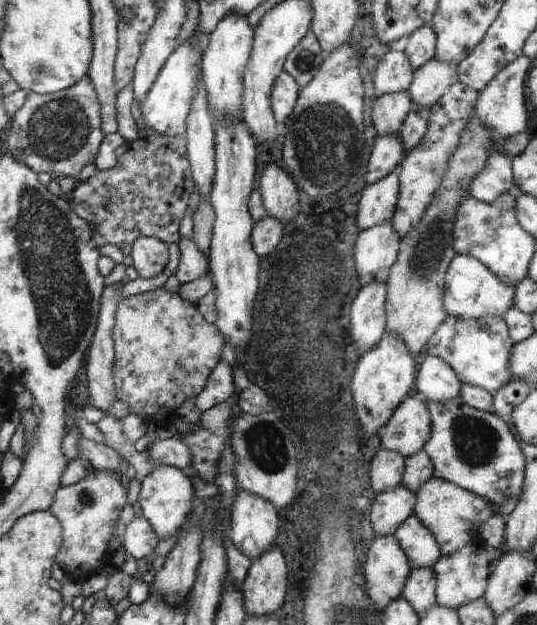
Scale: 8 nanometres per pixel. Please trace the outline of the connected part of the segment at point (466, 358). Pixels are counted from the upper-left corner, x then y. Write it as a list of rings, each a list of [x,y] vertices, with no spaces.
[[[448,315],[427,343],[427,352],[446,362],[455,370],[462,383],[475,384],[494,393],[511,380],[509,356],[515,342],[511,339],[503,315],[479,319],[461,319]]]

